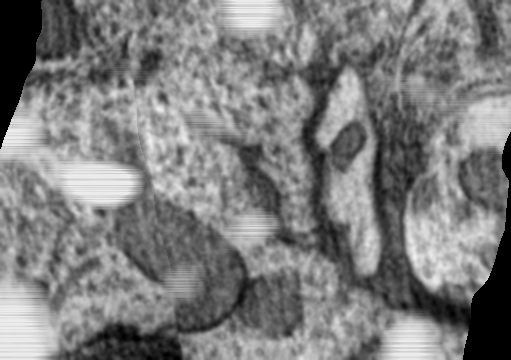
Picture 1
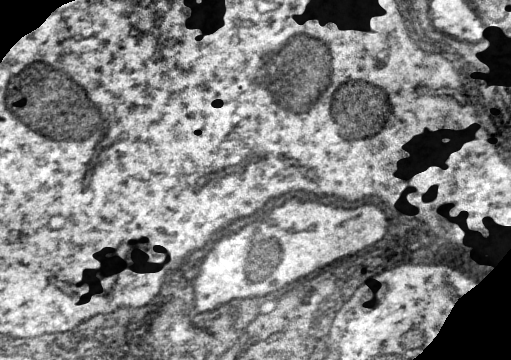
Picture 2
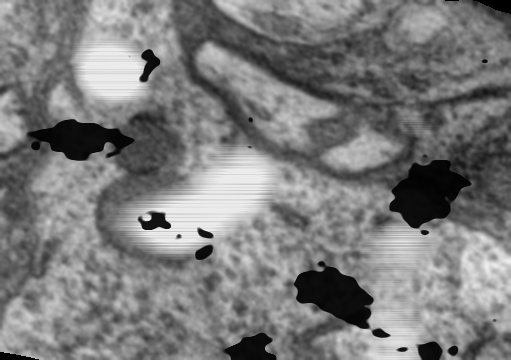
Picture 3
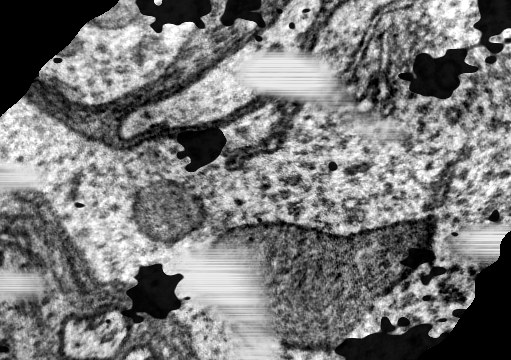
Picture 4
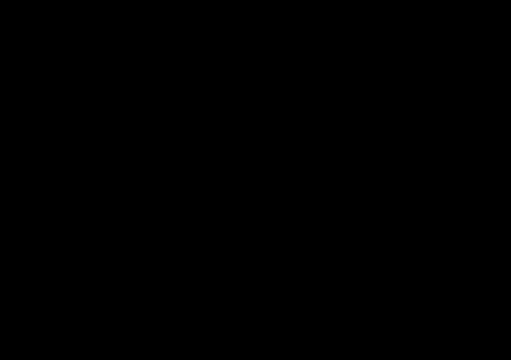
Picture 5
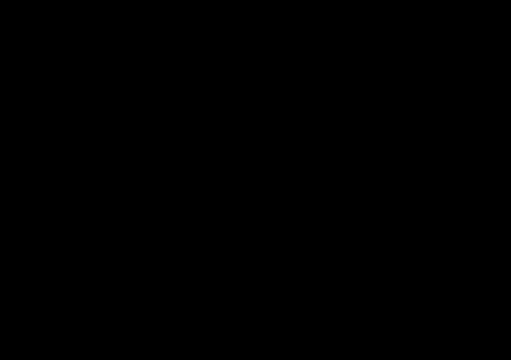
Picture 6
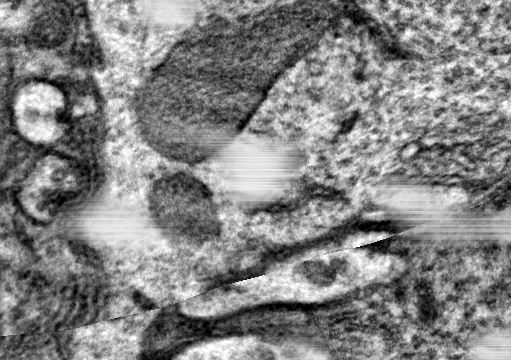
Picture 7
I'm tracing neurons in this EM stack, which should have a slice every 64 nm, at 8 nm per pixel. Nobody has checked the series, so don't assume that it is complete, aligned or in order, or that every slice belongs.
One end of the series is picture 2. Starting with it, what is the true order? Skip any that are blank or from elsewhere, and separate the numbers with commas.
2, 3, 1, 7, 4

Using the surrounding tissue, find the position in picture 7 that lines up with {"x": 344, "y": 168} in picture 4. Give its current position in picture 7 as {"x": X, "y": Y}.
{"x": 345, "y": 133}

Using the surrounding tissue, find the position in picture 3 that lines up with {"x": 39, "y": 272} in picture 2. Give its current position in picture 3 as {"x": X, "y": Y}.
{"x": 456, "y": 294}

